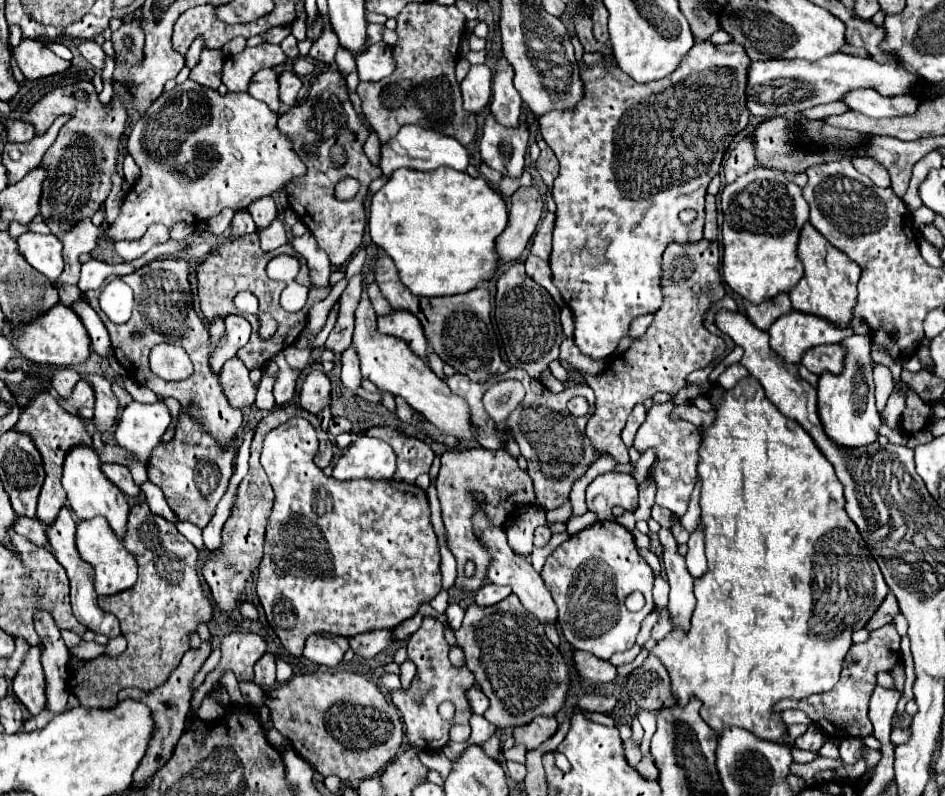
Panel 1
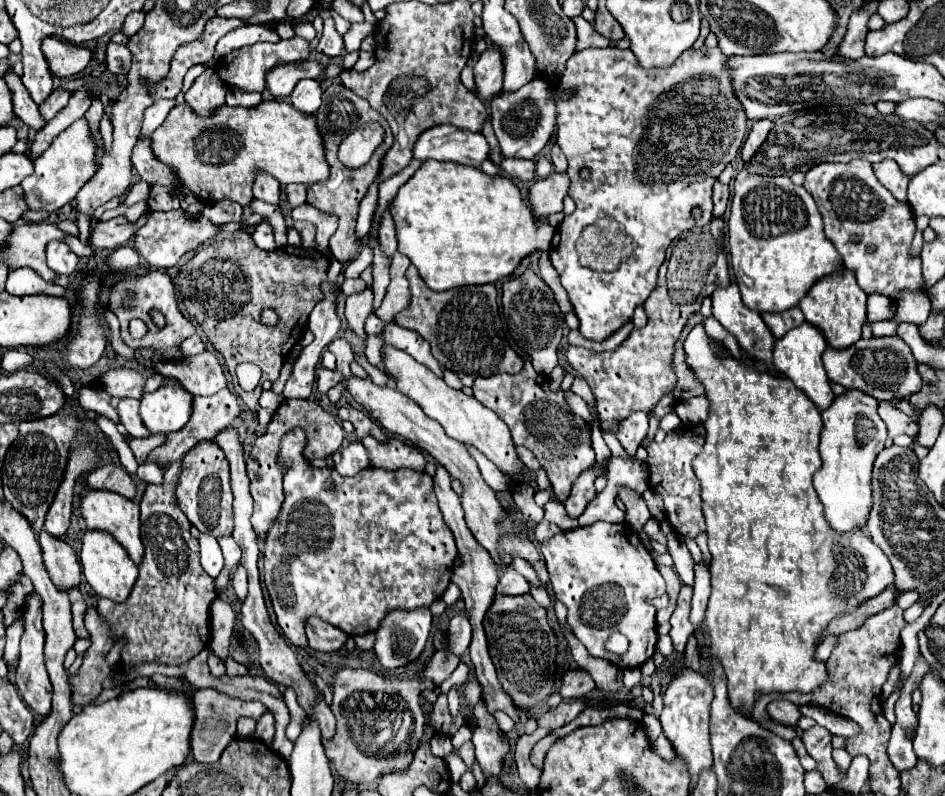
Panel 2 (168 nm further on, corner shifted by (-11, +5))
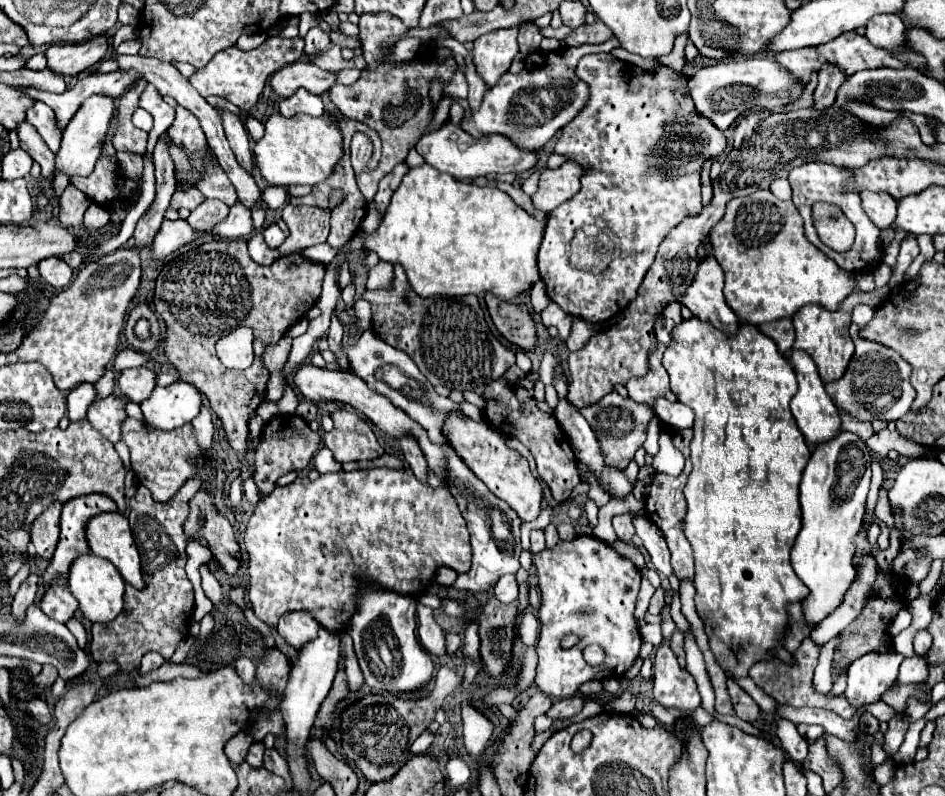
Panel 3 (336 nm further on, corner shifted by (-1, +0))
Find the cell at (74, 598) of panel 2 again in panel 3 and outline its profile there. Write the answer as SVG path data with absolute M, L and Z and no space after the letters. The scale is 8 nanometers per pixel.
M72 617L70 621L66 621L66 627L70 629L70 633L78 639L78 645L84 649L86 647L86 643L88 643L88 639L86 639L86 629L82 627L82 623L78 623L76 621L76 617Z

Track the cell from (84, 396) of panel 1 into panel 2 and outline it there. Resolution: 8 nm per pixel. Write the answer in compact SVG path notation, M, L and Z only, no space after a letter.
M116 368L100 376L104 392L112 394L112 398L138 398L142 396L142 388L146 384L146 376L132 368Z

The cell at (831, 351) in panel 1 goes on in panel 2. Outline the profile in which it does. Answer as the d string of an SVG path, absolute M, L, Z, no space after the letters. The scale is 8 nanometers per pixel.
M898 334L872 336L868 340L862 338L852 348L846 348L844 352L832 352L832 348L826 348L822 362L832 382L842 384L844 388L854 388L864 394L870 394L878 402L906 400L908 396L920 392L922 388L918 362L914 360L910 346Z

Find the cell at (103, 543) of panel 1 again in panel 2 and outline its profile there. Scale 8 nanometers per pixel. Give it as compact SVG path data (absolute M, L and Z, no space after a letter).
M86 530L84 538L82 538L80 564L82 564L82 574L84 574L86 582L92 586L92 590L100 598L108 598L118 604L130 596L130 590L138 578L138 566L132 564L132 560L128 560L128 556L126 556L124 548L120 548L120 544L116 544L116 540L112 540L112 536L104 534L104 532Z

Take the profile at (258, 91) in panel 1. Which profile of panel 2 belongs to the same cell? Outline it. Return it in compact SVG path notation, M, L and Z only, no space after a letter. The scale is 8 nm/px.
M302 60L276 66L272 72L268 72L268 90L272 92L272 96L290 96L300 78L320 76L320 66L322 64L316 60Z

